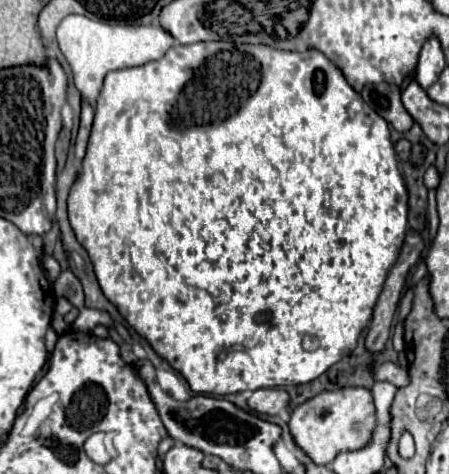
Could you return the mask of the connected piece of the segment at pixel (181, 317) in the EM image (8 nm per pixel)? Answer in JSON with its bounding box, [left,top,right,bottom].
[67,41,409,395]

